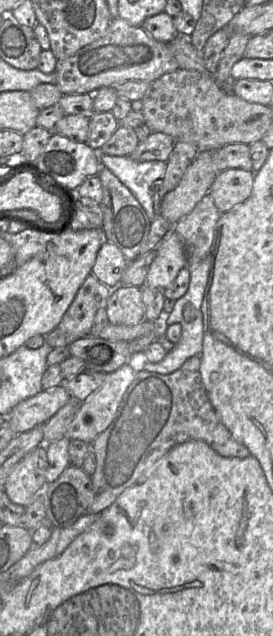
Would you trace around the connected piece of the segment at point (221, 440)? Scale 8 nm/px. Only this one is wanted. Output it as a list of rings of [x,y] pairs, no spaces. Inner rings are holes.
[[[195,355],[187,359],[181,368],[168,375],[145,370],[135,373],[135,378],[125,392],[111,424],[90,444],[96,457],[96,469],[91,475],[93,493],[86,514],[98,514],[110,506],[125,489],[141,483],[147,478],[148,471],[167,452],[184,442],[203,441],[226,458],[244,459],[250,455],[246,446],[232,437],[217,415],[203,385],[200,365],[201,358]]]

